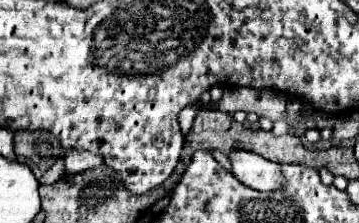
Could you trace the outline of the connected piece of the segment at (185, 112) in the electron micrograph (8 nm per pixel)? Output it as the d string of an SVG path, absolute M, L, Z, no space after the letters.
M199 101L193 103L193 105L189 105L189 107L185 107L185 109L181 110L178 114L178 121L179 125L181 125L183 137L189 133L189 127L191 127L191 123L193 123L193 119L197 117L197 109L201 109L201 103L199 103Z

